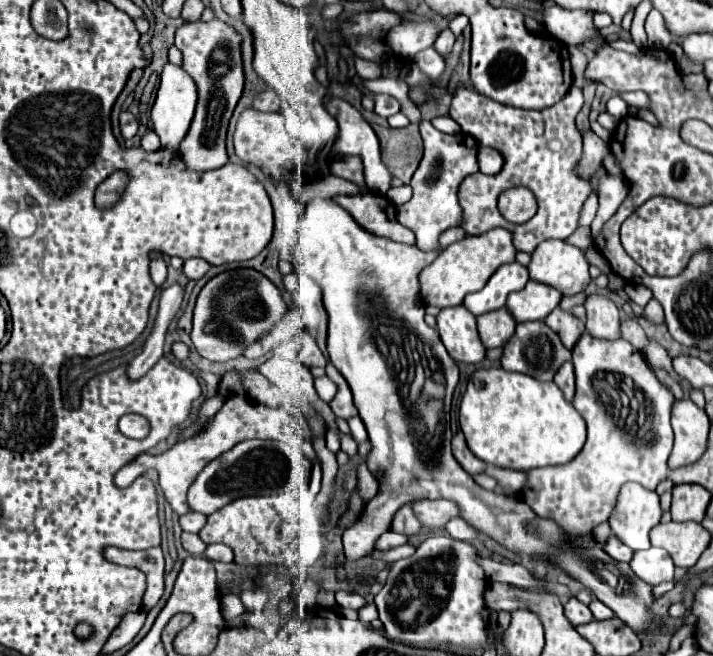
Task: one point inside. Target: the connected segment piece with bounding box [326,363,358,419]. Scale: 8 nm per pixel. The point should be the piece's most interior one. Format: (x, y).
(342, 405)

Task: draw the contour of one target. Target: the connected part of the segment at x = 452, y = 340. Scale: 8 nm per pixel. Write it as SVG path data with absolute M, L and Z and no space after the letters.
M446 307L438 313L438 333L454 361L480 363L486 357L486 347L476 329L476 317L464 307Z

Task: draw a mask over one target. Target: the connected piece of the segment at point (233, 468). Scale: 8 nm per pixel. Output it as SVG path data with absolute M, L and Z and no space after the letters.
M242 441L234 445L230 451L222 453L214 461L210 461L188 491L188 505L192 511L210 515L216 509L228 505L238 497L248 495L272 495L292 491L298 485L306 485L310 481L310 459L302 453L300 445L278 443L278 441Z

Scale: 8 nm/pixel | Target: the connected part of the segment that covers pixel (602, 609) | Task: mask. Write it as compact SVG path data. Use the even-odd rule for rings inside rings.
M592 599L592 603L590 603L588 607L590 607L590 611L592 611L594 619L610 619L610 617L614 617L612 609L608 609L608 607L606 607L602 601L596 601L596 599Z

